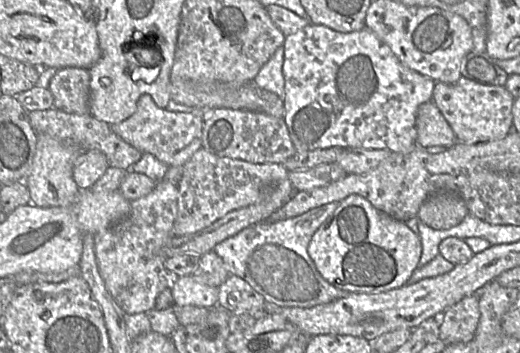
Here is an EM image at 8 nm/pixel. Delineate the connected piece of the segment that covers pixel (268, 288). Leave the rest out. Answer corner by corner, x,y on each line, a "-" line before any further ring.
331,202
287,220
259,222
220,242
213,251
223,260
229,274
246,281
263,296
266,304
311,308
349,294
359,294
342,291
327,282
308,254
308,245
313,235
338,206
338,202

